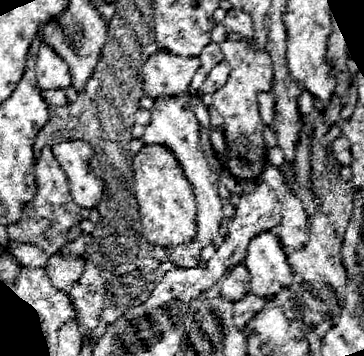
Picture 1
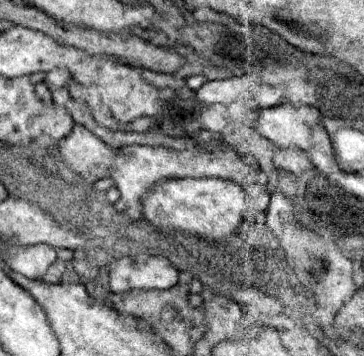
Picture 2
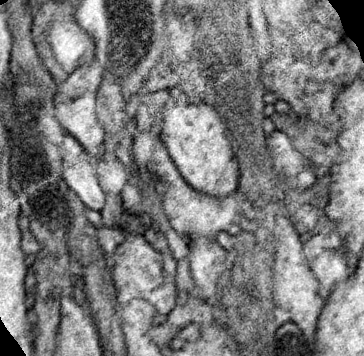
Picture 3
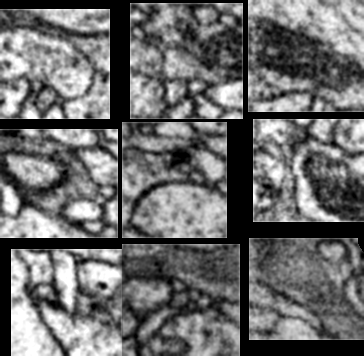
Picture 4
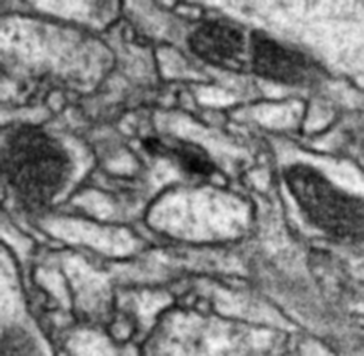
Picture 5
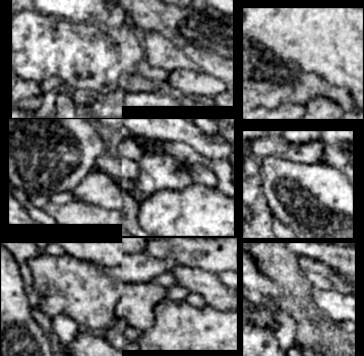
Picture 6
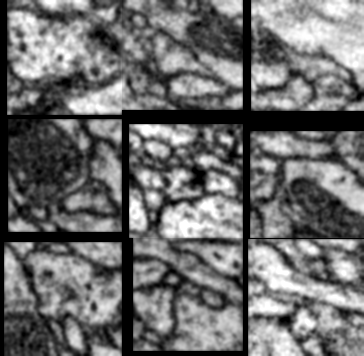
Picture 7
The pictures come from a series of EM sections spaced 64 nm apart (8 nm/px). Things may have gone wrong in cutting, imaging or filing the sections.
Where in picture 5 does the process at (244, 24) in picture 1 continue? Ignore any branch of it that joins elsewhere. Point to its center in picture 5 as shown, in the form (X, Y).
(56, 100)

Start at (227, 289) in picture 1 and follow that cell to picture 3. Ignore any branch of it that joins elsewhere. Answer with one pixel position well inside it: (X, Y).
(110, 111)

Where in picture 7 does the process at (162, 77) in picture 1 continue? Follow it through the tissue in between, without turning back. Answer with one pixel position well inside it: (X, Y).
(151, 179)

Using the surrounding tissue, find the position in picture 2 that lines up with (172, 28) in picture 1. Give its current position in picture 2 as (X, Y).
(38, 136)

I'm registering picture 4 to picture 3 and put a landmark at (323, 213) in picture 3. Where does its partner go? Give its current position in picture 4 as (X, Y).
(92, 293)

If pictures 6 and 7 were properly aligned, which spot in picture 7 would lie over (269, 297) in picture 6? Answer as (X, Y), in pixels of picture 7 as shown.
(282, 293)

